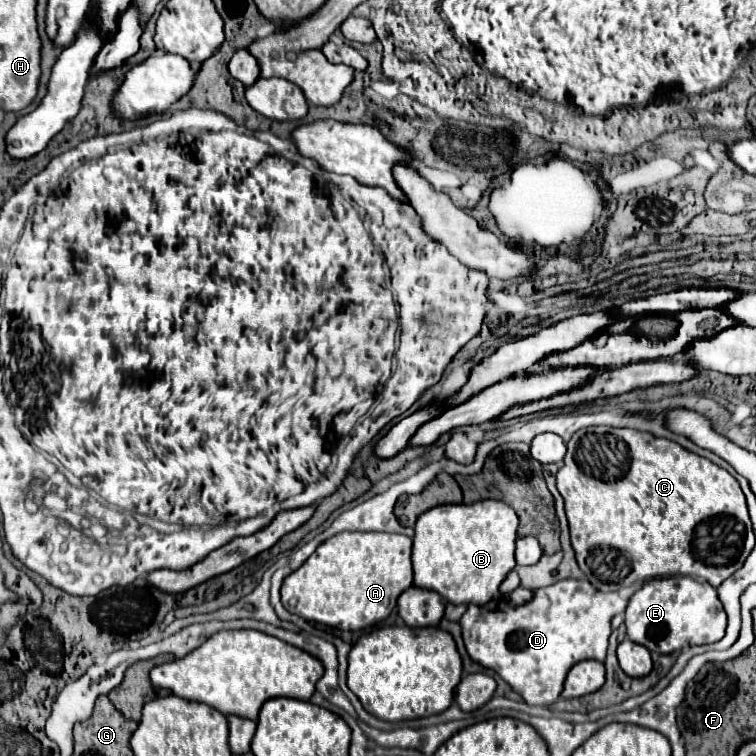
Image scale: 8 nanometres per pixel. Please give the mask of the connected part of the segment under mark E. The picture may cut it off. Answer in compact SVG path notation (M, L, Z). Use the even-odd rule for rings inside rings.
M689 576L649 580L631 596L625 610L627 638L645 646L649 652L659 654L671 654L685 646L717 642L725 636L725 624L727 616L715 588Z

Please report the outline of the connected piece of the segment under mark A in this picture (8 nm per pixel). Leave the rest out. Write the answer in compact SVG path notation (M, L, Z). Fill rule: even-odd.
M341 532L325 540L299 570L285 578L281 602L307 622L363 630L385 620L409 586L413 586L411 538L387 532Z

